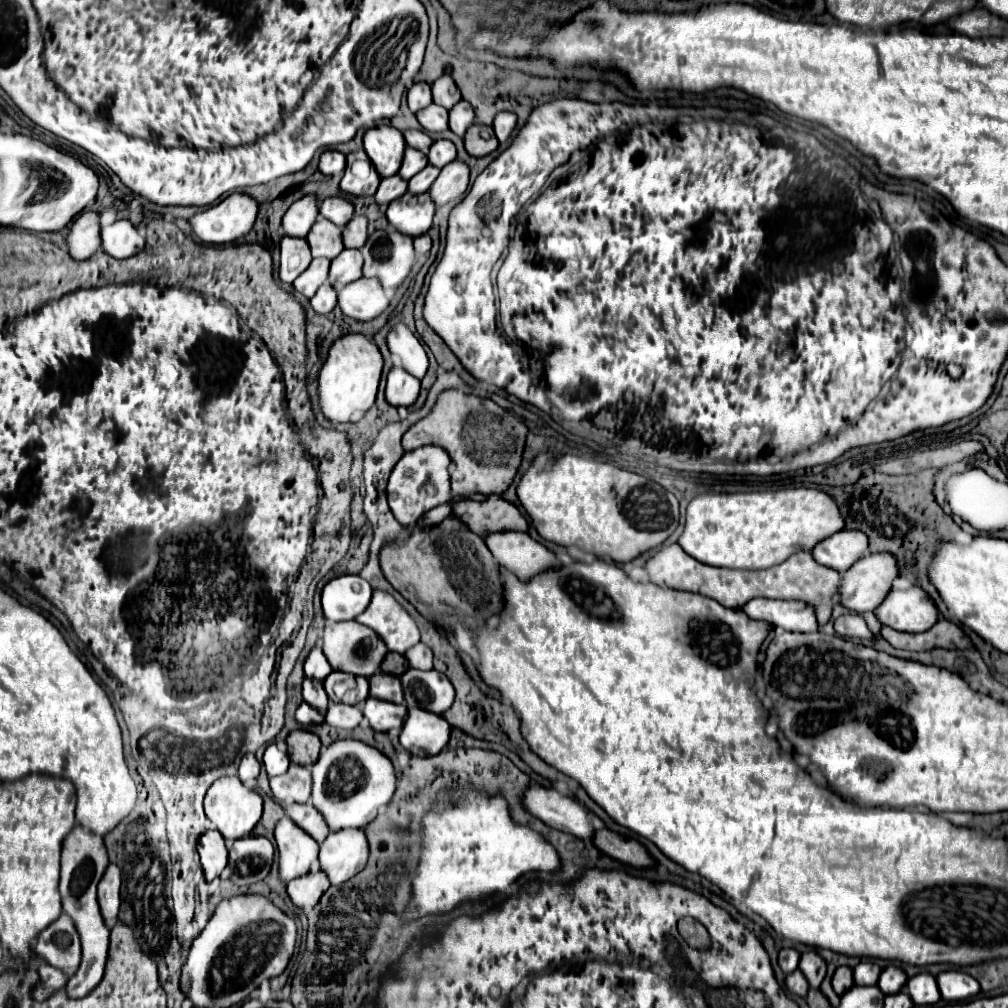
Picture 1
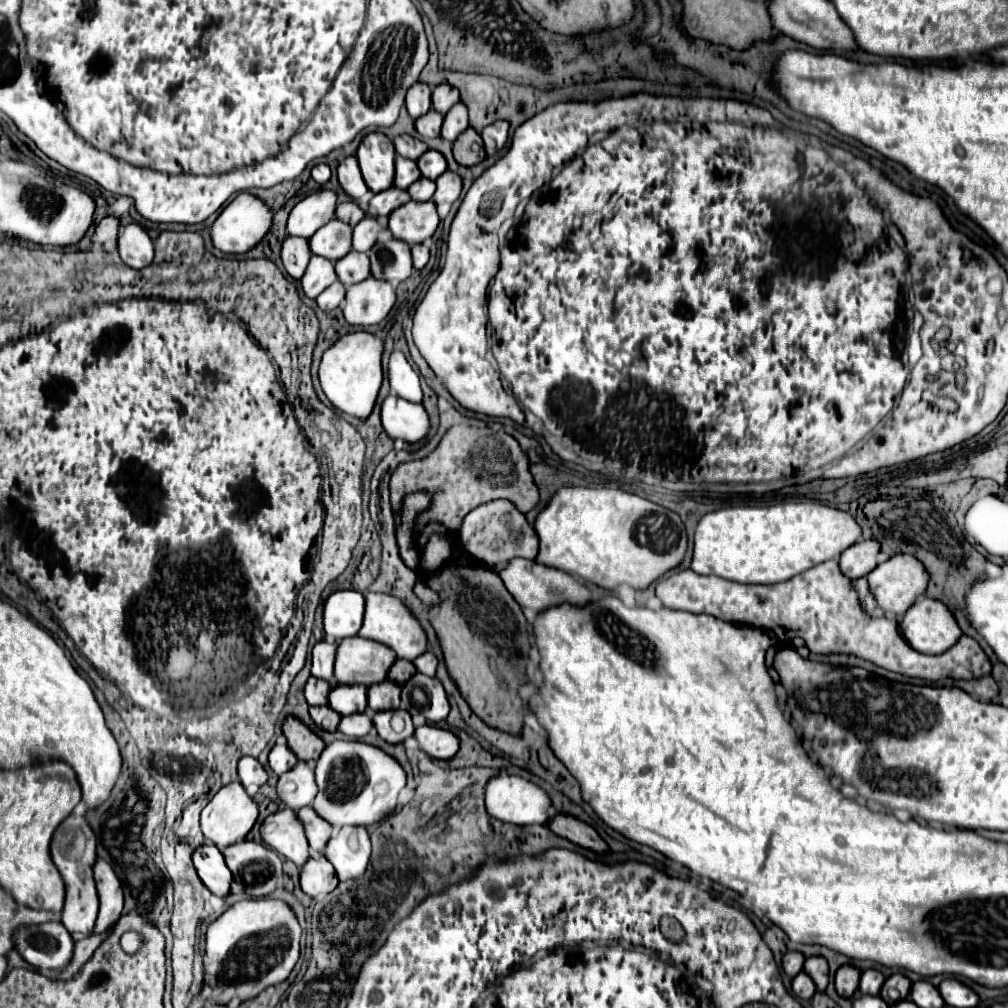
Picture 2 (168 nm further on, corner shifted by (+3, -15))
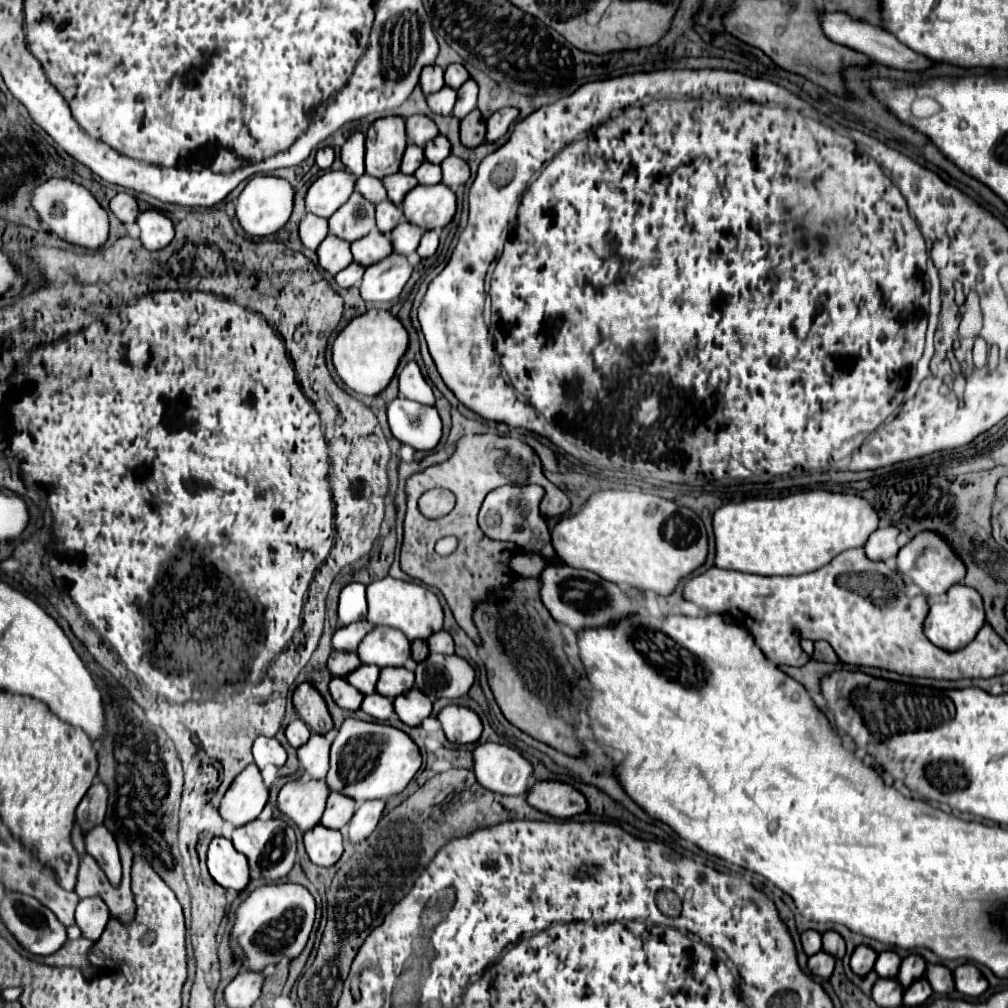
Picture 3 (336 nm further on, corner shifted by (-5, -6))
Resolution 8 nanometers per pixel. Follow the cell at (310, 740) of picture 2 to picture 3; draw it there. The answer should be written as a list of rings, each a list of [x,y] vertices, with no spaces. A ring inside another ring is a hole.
[[[303,682],[293,692],[293,706],[299,718],[305,718],[305,724],[319,734],[327,734],[333,728],[331,714],[323,696],[313,688],[311,682]]]

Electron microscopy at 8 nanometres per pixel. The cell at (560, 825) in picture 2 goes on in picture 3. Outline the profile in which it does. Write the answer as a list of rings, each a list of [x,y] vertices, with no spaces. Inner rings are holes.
[[[557,780],[535,782],[527,792],[527,802],[553,818],[573,818],[587,810],[585,796],[571,784]]]

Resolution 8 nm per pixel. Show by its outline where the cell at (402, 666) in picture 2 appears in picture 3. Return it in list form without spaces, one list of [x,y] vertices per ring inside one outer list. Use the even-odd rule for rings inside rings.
[[[415,640],[415,642],[411,642],[411,658],[413,658],[415,662],[425,660],[427,656],[429,656],[429,646],[427,646],[425,640]]]

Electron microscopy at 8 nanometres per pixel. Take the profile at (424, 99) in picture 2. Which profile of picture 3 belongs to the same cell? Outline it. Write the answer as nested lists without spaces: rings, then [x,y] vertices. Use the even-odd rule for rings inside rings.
[[[437,64],[425,66],[425,70],[421,72],[421,88],[423,88],[425,96],[441,90],[443,86],[445,86],[445,82],[443,82],[443,68],[437,66]]]

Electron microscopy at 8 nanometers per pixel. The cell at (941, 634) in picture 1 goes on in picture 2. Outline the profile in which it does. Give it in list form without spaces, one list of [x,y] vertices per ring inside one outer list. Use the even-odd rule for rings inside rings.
[[[825,561],[785,583],[775,585],[741,585],[721,577],[703,577],[691,569],[679,569],[655,583],[655,595],[667,609],[683,609],[691,613],[707,613],[721,621],[759,627],[777,637],[777,645],[767,653],[767,665],[773,663],[777,649],[789,639],[801,637],[811,653],[853,653],[875,665],[897,671],[907,677],[937,681],[943,677],[977,679],[991,673],[991,663],[979,643],[963,635],[951,649],[939,655],[925,655],[911,649],[897,633],[897,621],[885,617],[867,617],[857,603],[857,593],[851,581],[839,573],[837,561]]]

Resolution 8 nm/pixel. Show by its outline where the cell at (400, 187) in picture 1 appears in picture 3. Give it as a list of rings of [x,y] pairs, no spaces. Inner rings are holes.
[[[395,172],[395,174],[387,176],[383,182],[385,182],[385,188],[387,188],[389,200],[397,206],[401,206],[405,194],[419,184],[415,176],[407,176],[407,174],[401,174],[401,172]]]

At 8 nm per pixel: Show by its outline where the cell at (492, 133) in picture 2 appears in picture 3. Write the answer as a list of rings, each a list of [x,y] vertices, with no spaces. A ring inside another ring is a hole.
[[[501,108],[497,110],[491,118],[487,118],[487,142],[495,142],[497,138],[501,138],[503,134],[507,134],[511,122],[517,118],[519,110],[517,108]]]

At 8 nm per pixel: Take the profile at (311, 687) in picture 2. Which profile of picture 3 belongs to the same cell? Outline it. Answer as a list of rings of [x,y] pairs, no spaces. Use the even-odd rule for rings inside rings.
[[[333,652],[329,656],[329,672],[333,676],[345,676],[357,666],[361,666],[357,652]]]

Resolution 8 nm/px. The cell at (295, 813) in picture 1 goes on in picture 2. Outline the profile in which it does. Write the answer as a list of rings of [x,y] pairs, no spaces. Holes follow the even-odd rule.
[[[311,807],[299,809],[297,817],[305,827],[305,837],[309,841],[309,849],[313,853],[321,853],[321,849],[325,847],[325,843],[331,837],[331,825],[325,819],[321,819]]]

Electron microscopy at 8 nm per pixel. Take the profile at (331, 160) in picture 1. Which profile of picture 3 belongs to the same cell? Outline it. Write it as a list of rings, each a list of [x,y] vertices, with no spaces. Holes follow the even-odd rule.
[[[331,146],[317,150],[317,166],[321,170],[327,170],[333,164],[333,158],[335,158],[335,154],[333,154],[333,148]]]

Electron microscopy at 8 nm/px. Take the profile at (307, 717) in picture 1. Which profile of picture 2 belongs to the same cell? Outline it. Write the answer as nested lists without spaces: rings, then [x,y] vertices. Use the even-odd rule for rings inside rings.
[[[309,707],[309,715],[311,719],[315,721],[315,725],[323,731],[335,731],[337,729],[337,723],[339,723],[339,715],[331,709],[331,707]]]

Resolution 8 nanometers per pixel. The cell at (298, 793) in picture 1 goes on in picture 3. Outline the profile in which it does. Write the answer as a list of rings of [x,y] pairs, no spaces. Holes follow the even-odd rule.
[[[311,730],[309,742],[297,750],[299,762],[311,778],[325,778],[329,770],[329,748],[331,748],[331,740]]]

